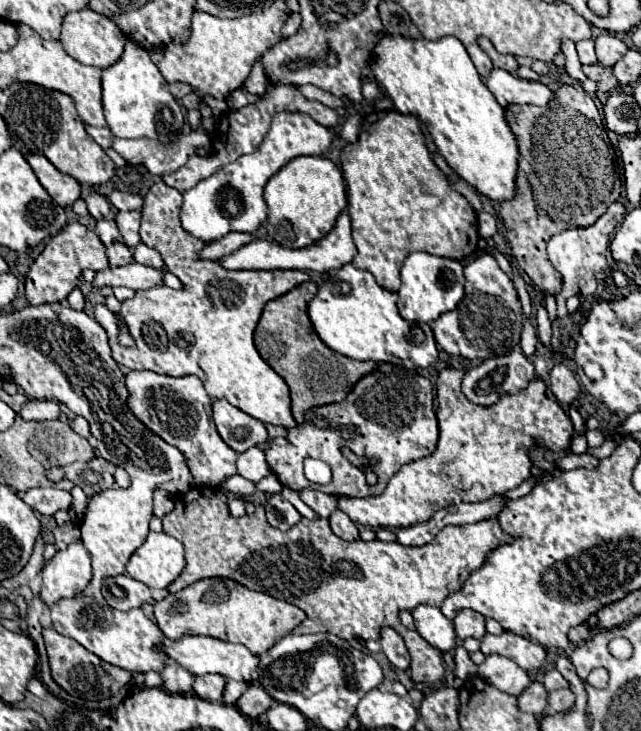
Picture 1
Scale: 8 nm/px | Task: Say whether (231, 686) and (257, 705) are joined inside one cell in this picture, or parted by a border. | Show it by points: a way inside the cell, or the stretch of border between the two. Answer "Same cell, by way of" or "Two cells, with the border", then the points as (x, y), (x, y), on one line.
Two cells, with the border (237, 706), (237, 702), (240, 700), (240, 697), (248, 690), (250, 683)

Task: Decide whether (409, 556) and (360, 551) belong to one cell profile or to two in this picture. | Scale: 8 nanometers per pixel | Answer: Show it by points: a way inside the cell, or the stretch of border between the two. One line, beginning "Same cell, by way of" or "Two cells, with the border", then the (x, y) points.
Same cell, by way of (389, 548)

